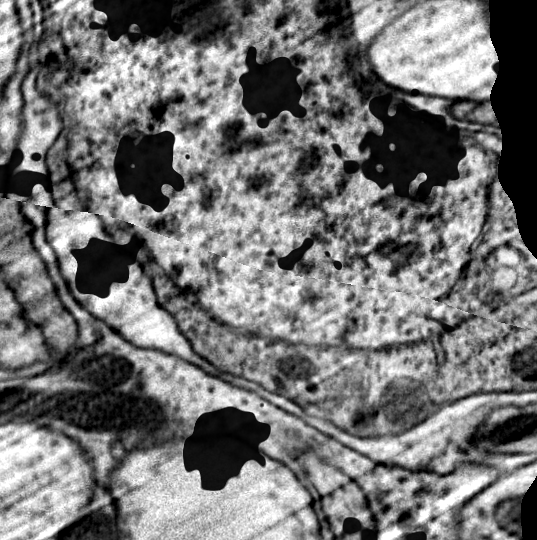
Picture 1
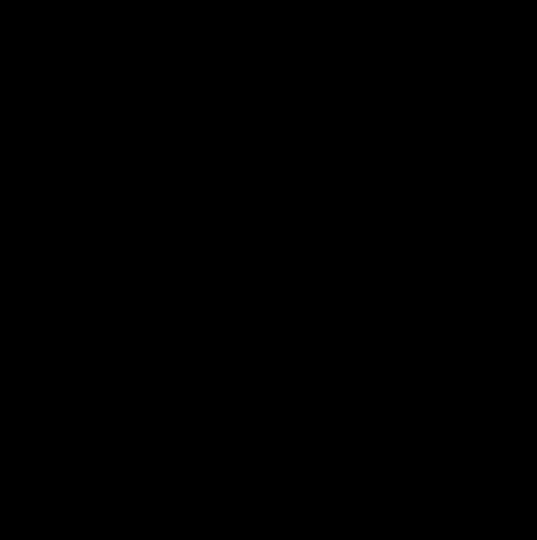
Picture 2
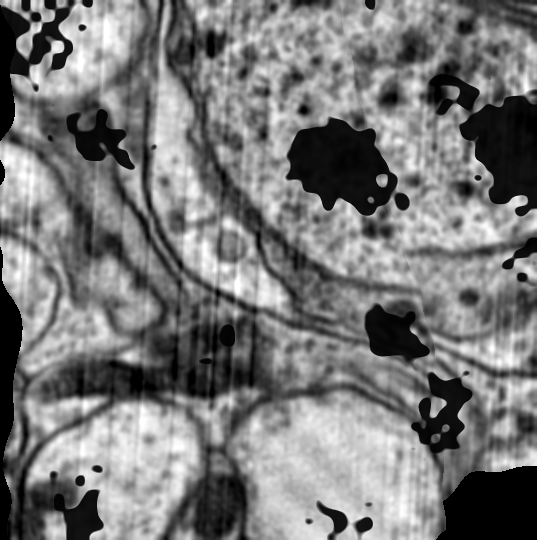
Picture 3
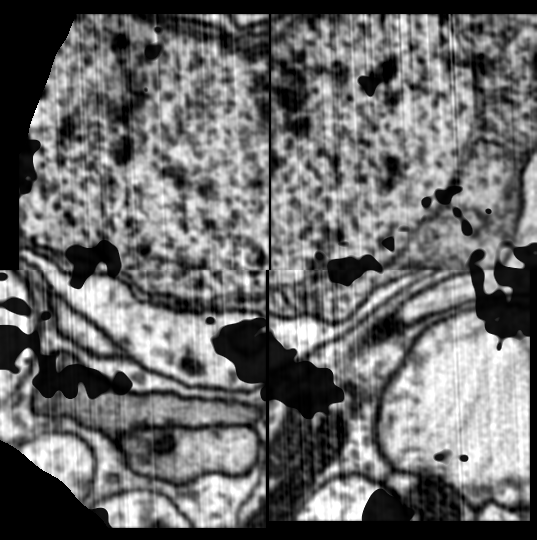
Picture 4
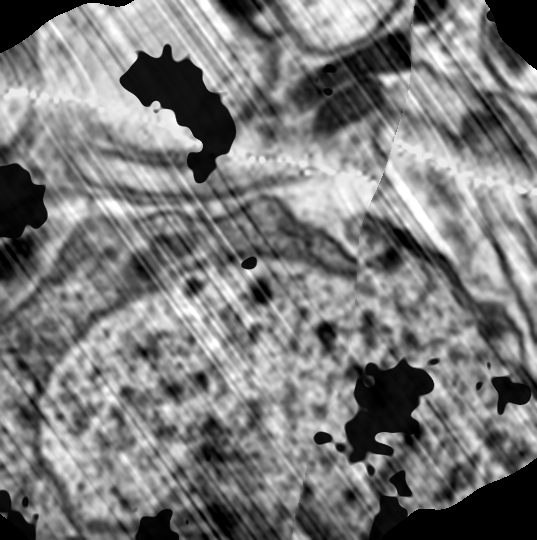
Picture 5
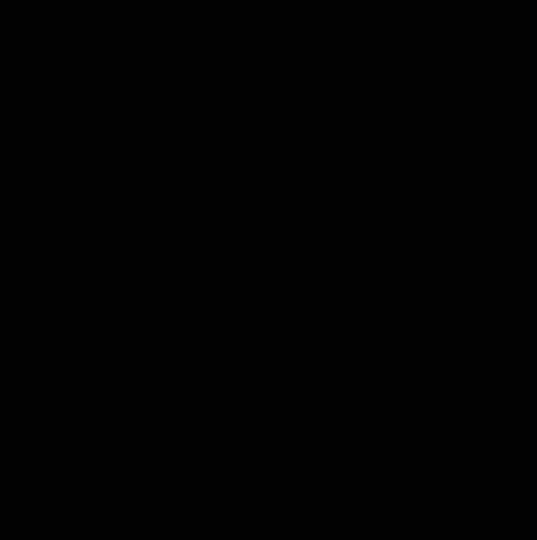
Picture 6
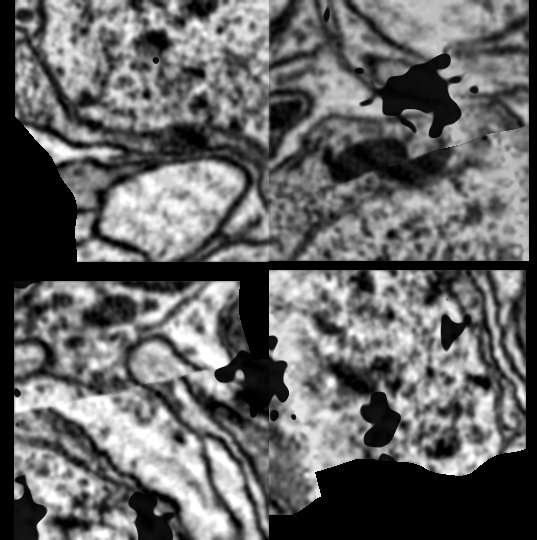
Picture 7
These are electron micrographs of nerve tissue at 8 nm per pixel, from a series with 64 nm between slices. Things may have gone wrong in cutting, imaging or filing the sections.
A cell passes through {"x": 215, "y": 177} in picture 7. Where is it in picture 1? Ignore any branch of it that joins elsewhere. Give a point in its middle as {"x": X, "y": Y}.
{"x": 447, "y": 49}

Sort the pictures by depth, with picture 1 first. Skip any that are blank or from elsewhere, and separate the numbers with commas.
1, 3, 4, 5, 7

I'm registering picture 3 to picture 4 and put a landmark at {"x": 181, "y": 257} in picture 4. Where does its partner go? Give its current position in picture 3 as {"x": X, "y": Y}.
{"x": 259, "y": 110}

